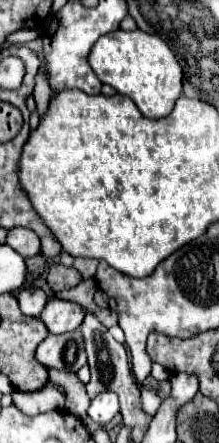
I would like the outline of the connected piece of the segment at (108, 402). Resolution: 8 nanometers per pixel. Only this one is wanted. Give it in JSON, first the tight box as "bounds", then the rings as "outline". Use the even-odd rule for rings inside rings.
{"bounds":[88,392,120,424],"outline":[[[100,392],[88,408],[88,416],[96,422],[96,424],[108,424],[116,414],[120,412],[120,404],[118,404],[118,396],[114,392]]]}

